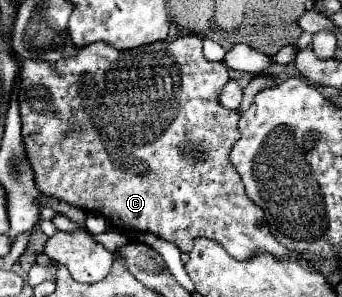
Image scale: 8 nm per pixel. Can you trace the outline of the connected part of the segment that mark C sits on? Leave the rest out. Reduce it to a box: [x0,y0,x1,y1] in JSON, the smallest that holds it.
[20,35,318,271]

